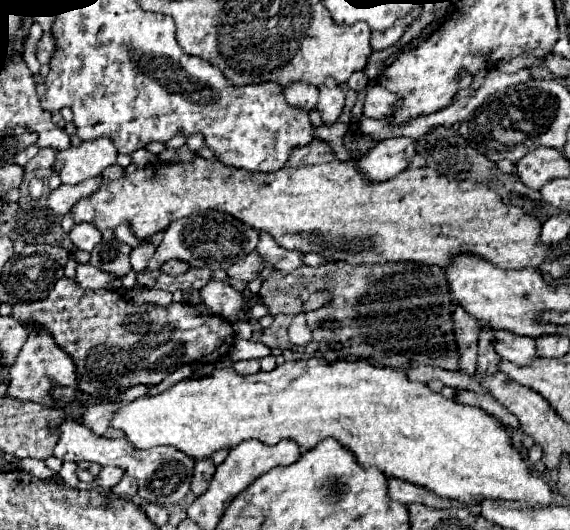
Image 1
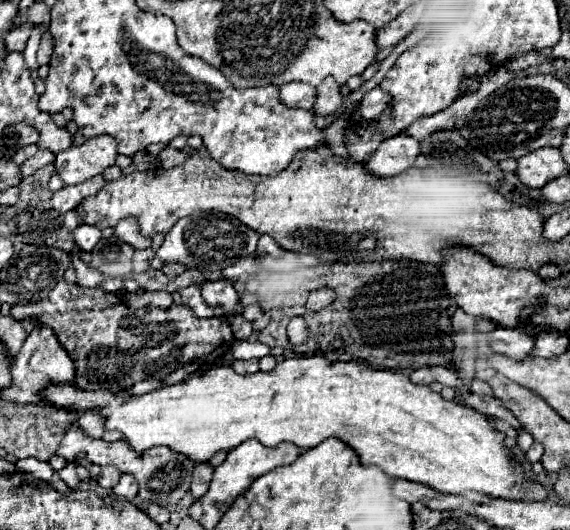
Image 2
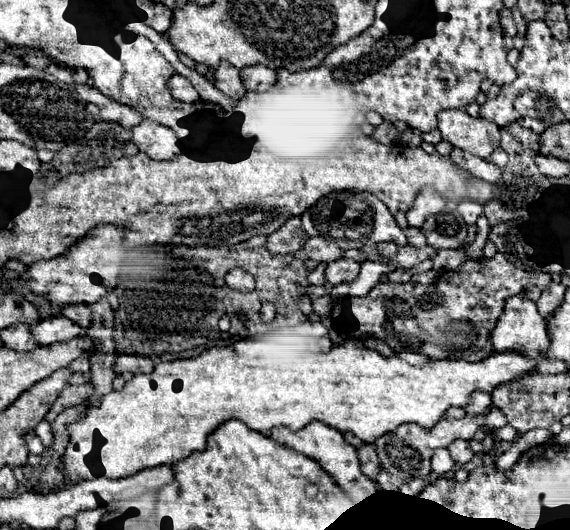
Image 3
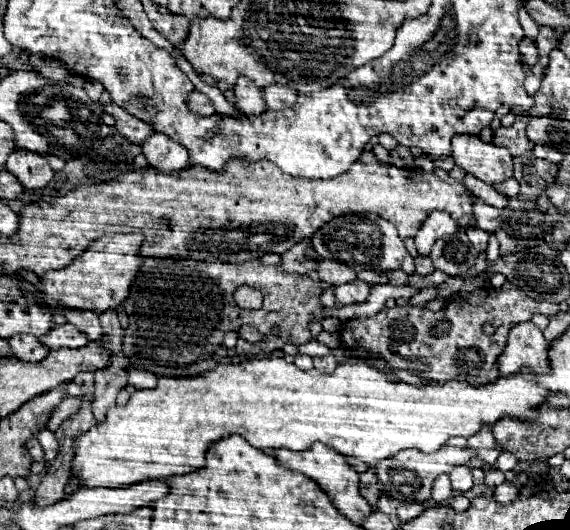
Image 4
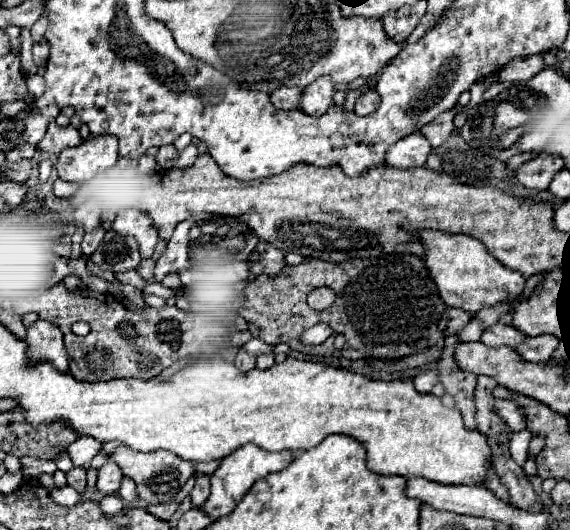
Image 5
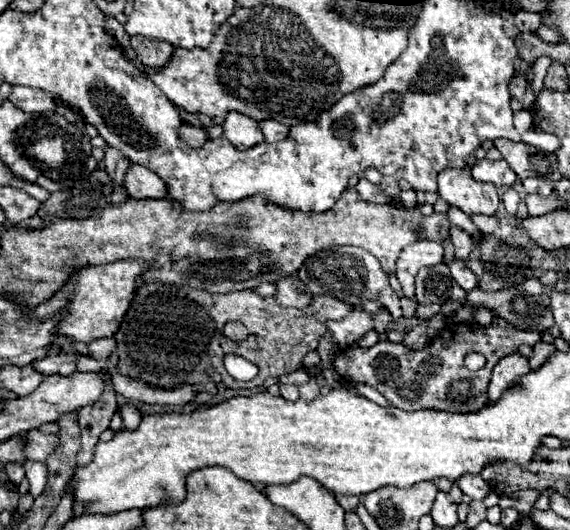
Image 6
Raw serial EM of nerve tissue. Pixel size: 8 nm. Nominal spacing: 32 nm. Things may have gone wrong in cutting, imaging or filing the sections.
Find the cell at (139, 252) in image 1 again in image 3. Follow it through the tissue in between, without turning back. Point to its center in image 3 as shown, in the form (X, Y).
(414, 238)

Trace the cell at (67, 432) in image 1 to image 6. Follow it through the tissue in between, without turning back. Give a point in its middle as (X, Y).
(397, 511)

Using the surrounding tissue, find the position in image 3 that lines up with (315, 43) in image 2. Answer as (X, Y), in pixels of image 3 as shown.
(235, 26)

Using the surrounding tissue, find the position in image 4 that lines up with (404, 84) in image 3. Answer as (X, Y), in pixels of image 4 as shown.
(420, 108)

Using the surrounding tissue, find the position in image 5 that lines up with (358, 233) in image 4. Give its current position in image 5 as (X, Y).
(211, 233)

